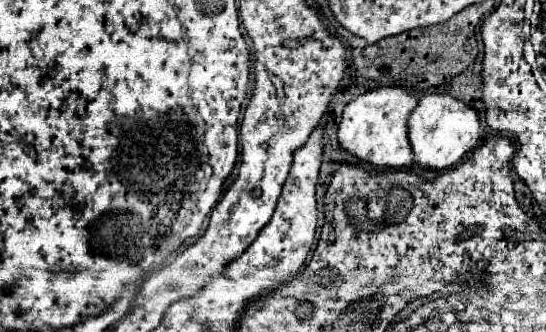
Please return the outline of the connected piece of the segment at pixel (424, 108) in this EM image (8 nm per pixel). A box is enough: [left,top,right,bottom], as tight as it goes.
[408,93,480,169]

